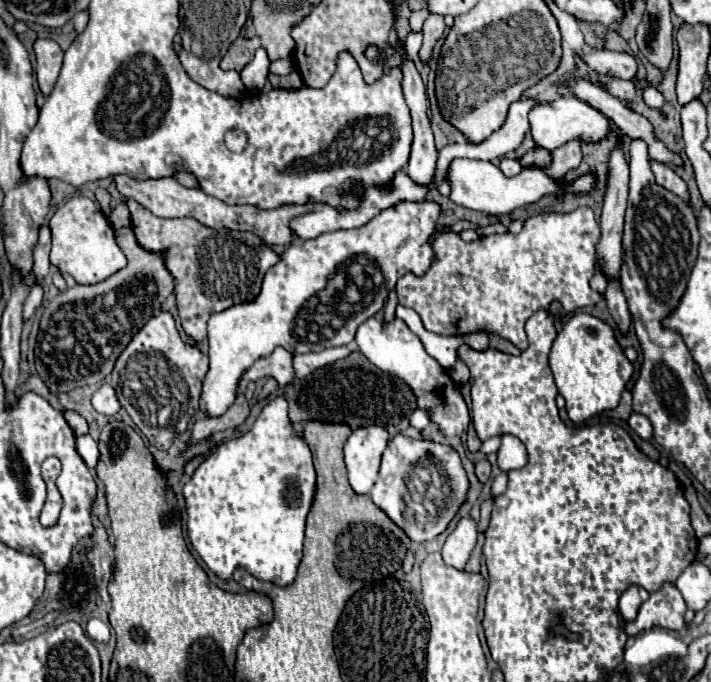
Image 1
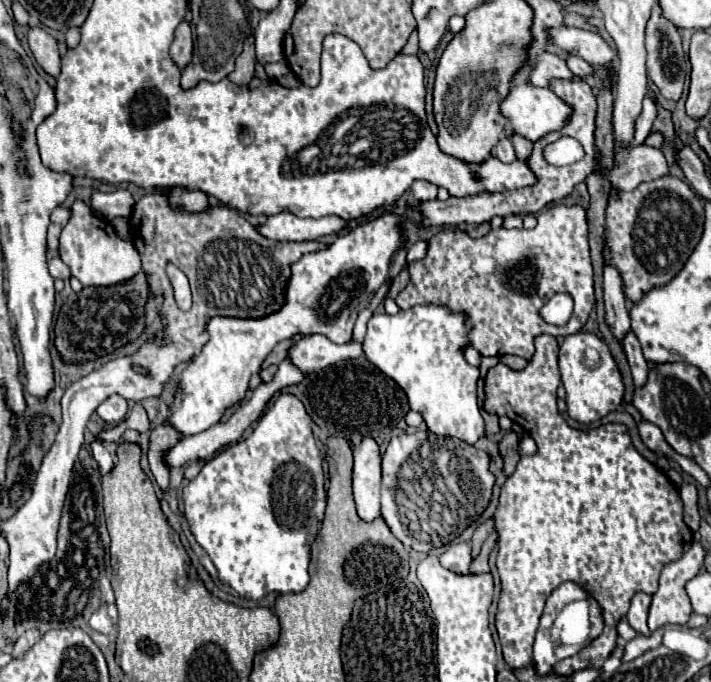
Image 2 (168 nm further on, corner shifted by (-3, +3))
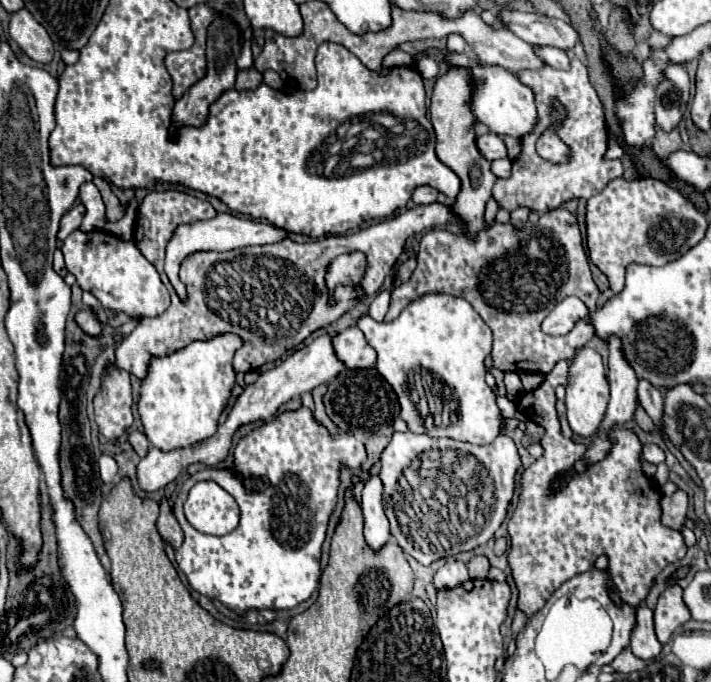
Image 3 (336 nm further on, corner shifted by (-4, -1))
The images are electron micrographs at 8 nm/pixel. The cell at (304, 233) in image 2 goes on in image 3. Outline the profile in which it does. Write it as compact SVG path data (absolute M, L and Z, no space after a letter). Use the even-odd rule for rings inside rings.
M219 213L215 219L209 221L197 221L193 225L181 225L177 227L173 239L167 245L167 257L165 257L165 273L175 289L175 293L181 297L181 301L187 299L187 291L185 285L179 279L179 265L183 261L183 257L187 257L189 253L201 251L201 249L215 249L215 251L229 251L229 249L237 249L237 247L249 247L249 245L265 245L265 243L279 243L283 239L289 237L289 231L275 227L271 223L261 223L261 221L253 221L247 217L237 217L231 213Z

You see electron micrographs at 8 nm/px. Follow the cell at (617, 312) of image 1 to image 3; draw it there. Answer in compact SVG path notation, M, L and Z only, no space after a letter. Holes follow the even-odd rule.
M641 379L637 385L639 403L647 411L647 415L653 419L657 427L661 427L661 409L663 409L663 393L655 385L651 385L647 379Z

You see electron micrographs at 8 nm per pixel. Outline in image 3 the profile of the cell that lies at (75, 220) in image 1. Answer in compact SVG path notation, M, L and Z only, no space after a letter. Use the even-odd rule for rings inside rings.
M73 231L61 247L65 255L65 265L71 275L75 275L83 291L93 293L105 309L123 311L133 317L155 317L169 307L169 291L159 279L155 267L141 255L133 241L123 241L107 231Z

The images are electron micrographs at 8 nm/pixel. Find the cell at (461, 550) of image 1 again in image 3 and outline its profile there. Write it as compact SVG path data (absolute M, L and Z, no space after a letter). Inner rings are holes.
M449 559L435 573L435 585L437 587L457 587L457 585L465 583L467 579L469 579L467 565L463 561L455 561L455 559Z

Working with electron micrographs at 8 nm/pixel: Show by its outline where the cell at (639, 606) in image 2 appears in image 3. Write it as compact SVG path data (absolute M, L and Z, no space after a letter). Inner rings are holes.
M645 603L635 613L635 627L631 631L631 643L629 643L633 655L641 659L653 659L661 653L661 643L655 637L653 631L653 609L649 609Z

